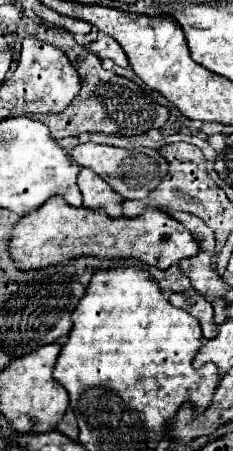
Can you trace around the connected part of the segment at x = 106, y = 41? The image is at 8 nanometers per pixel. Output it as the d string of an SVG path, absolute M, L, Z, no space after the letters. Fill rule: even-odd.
M103 35L101 39L93 41L93 43L89 45L89 49L91 49L91 53L95 53L99 59L113 59L119 67L127 67L127 65L129 65L125 51L123 51L121 45L119 45L113 37L109 37L109 35Z

